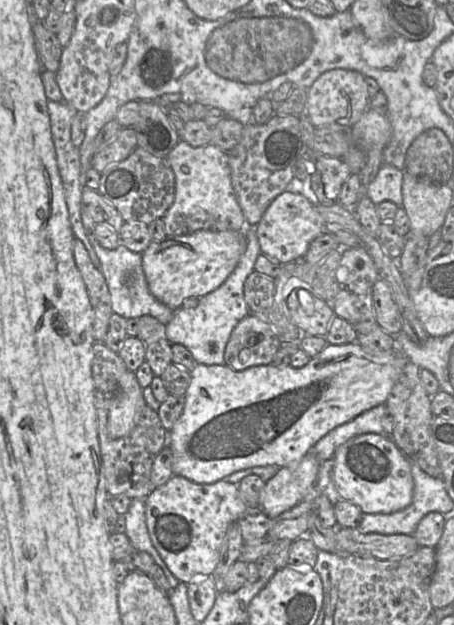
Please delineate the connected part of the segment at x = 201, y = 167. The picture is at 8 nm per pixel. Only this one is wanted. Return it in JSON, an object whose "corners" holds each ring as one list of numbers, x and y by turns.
{"corners":[[180,139,167,158,175,174,175,199,162,217,167,237,198,230,243,232,246,220,232,186,228,152,212,143,193,147]]}

